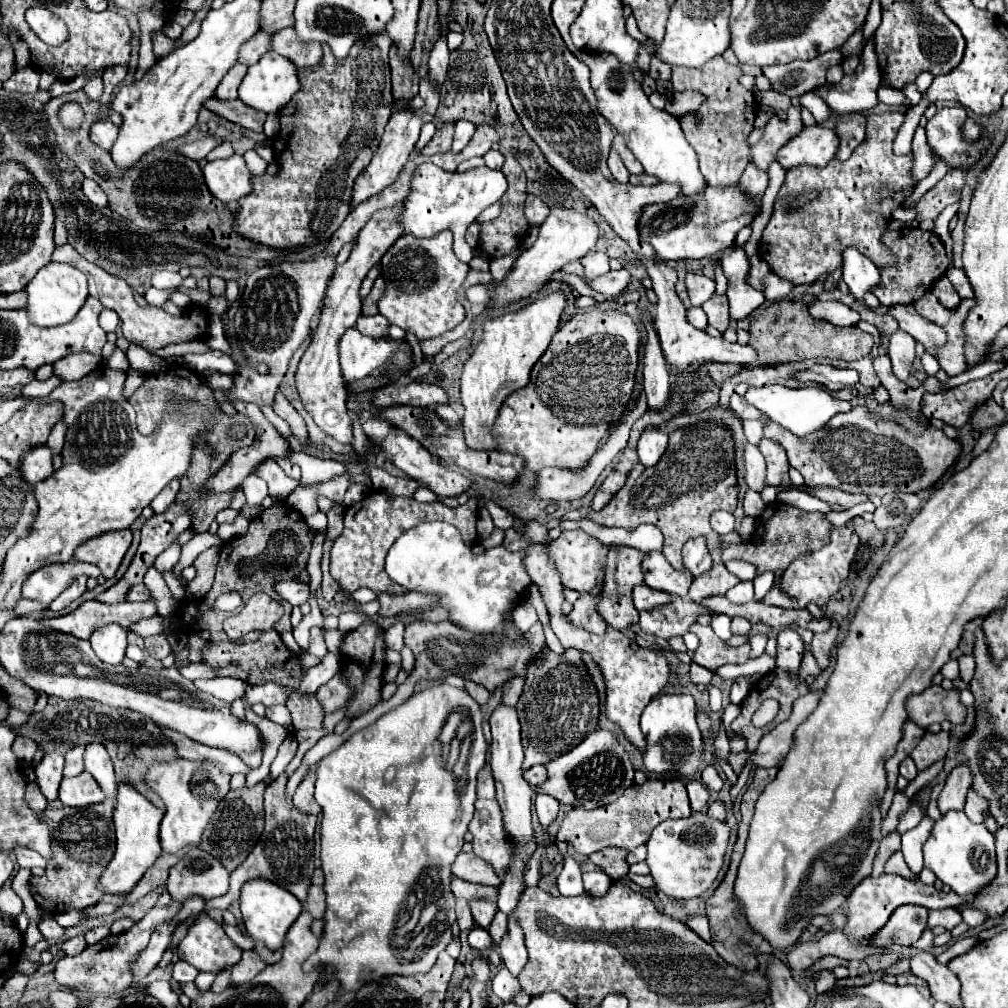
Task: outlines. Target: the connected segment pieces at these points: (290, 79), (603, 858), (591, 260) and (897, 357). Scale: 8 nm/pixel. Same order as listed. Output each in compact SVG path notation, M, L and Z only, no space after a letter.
M270 51L256 65L248 67L238 89L238 97L256 111L278 113L278 107L288 103L290 95L294 95L298 87L296 67L288 59Z
M606 849L606 851L598 851L594 855L590 855L590 861L596 863L598 867L602 867L602 871L606 875L610 875L610 879L624 879L628 873L628 863L626 863L626 851L622 849Z
M590 251L590 255L582 257L582 267L584 267L584 277L586 279L596 279L600 275L606 275L610 271L610 257L600 251Z
M896 331L890 335L890 345L888 345L888 355L892 359L892 367L894 367L894 375L900 381L906 381L910 377L912 371L912 363L914 363L914 339L910 339L910 335L906 335L904 331Z

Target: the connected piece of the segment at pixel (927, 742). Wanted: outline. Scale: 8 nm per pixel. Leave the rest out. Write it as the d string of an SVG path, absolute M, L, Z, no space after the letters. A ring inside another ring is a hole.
M926 731L924 737L920 739L920 743L914 747L914 751L910 753L910 757L914 759L918 771L930 767L934 761L942 759L948 751L948 733L940 731L940 733L930 733Z

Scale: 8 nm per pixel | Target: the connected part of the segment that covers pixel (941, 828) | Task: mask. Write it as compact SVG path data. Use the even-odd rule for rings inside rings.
M950 811L934 823L934 829L924 843L924 867L932 869L936 877L950 885L960 897L978 895L996 877L994 835L980 823L972 823L964 811Z

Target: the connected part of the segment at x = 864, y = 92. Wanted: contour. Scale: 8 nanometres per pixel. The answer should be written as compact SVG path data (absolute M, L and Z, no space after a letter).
M870 37L862 51L864 59L852 75L844 75L840 83L824 83L814 89L814 93L832 109L832 113L858 113L864 109L872 109L878 103L876 89L880 85L882 73L878 67L874 45L874 37Z

